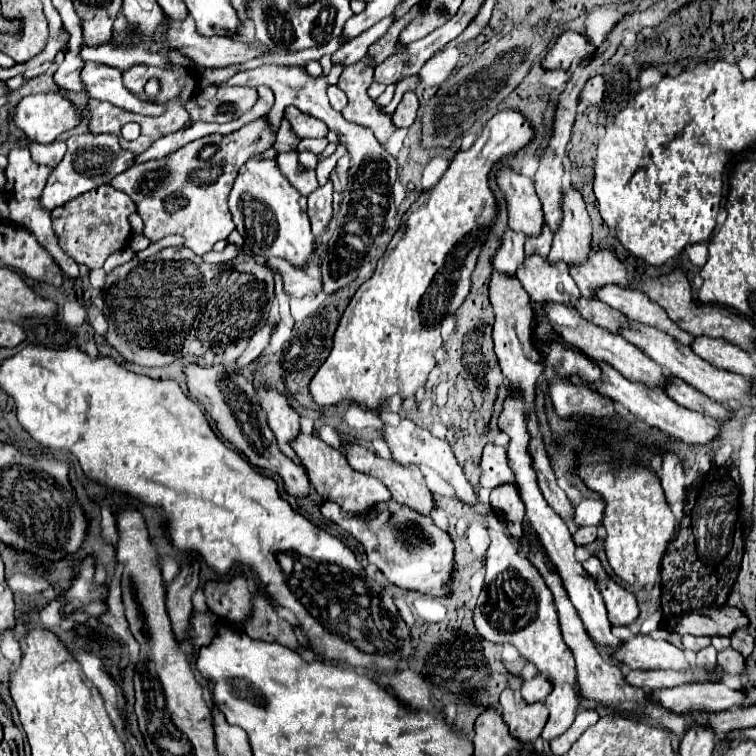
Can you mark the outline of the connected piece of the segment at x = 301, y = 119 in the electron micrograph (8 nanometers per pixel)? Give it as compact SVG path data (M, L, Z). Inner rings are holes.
M286 108L284 118L288 118L288 122L292 124L292 130L300 138L320 138L320 136L326 136L328 132L328 128L324 128L324 122L300 112L298 108Z

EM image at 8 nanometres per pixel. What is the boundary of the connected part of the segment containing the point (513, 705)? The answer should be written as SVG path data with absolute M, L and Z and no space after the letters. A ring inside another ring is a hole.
M506 688L500 694L500 708L502 718L508 724L512 736L524 742L534 742L548 720L548 708L542 702L528 704L518 698L512 688Z

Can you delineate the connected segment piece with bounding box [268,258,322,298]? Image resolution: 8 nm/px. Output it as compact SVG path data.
M270 258L268 266L278 268L278 272L282 274L284 290L294 298L306 296L308 292L320 292L322 289L321 271L317 266L310 267L308 272L302 272L300 268L294 268L292 264L280 258Z

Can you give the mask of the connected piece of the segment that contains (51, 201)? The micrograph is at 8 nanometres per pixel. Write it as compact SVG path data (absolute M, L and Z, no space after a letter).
M80 134L80 136L70 136L66 140L66 156L64 160L54 168L52 176L46 182L44 188L44 196L42 196L42 204L48 210L58 208L60 204L66 204L68 200L72 200L74 196L80 196L88 190L100 188L104 184L108 184L114 176L118 176L120 172L128 170L134 162L136 162L136 154L124 150L118 142L116 134Z

